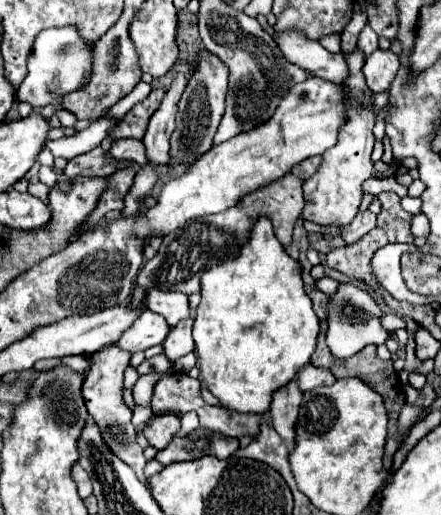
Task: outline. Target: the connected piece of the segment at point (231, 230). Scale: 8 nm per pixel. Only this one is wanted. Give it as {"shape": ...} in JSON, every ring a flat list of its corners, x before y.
{"shape":[[286,174,278,182,272,182,270,186,260,188,260,190,244,196,230,210,192,220,184,228,178,228,176,232,162,238,160,252,150,262,146,262,146,266,138,274,138,284,136,284,136,292,132,298,132,306,136,306,136,308,142,306,144,294,150,286,158,286,160,290,176,290,176,292,184,292,184,294,200,292,202,272,210,270,216,264,222,264,226,260,236,258,240,254,240,246,246,244,250,238,252,222,258,220,260,216,270,218,274,224,276,238,284,246,290,246,294,222,300,218,302,206,304,206,302,184,304,182,300,178,296,178,294,174]]}

